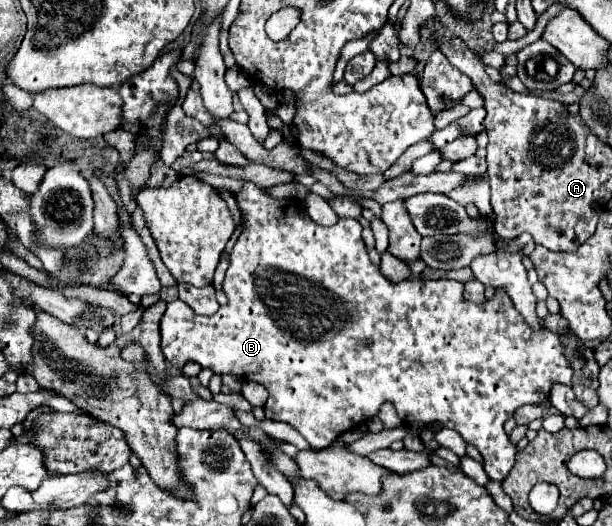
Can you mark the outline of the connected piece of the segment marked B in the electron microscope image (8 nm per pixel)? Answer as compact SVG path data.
M250 180L242 182L242 190L238 194L234 194L234 198L240 204L242 214L244 214L244 230L242 230L238 242L234 244L234 248L230 252L230 264L228 264L228 270L226 270L224 292L228 296L228 304L220 306L220 310L212 316L198 316L198 314L194 314L194 310L190 306L182 304L180 300L170 302L164 316L162 316L162 322L160 322L162 352L164 352L166 360L178 370L182 370L186 366L186 362L192 360L192 362L198 362L202 368L210 368L214 374L234 372L244 380L248 378L248 380L264 384L268 394L270 394L268 402L264 404L266 418L288 422L310 442L310 446L314 450L328 448L330 442L336 436L350 430L350 426L360 426L368 418L376 416L380 406L384 402L390 402L390 404L394 404L394 408L396 408L396 412L398 412L398 416L402 418L404 424L440 422L446 428L452 428L452 430L460 432L462 438L468 444L474 444L476 450L482 454L486 474L492 480L502 482L506 478L506 474L510 472L510 468L514 466L514 460L498 460L498 440L506 438L504 422L508 418L512 418L514 410L524 406L524 404L546 402L552 382L570 384L572 370L564 370L566 368L564 358L562 358L564 352L562 352L562 344L560 344L558 336L554 332L546 330L546 328L534 334L528 328L528 324L518 316L514 304L508 300L504 290L496 290L494 300L486 300L484 304L474 304L474 302L464 300L464 284L454 282L454 280L418 280L416 278L416 280L402 280L398 284L390 284L380 274L380 270L370 262L364 240L362 240L362 224L354 218L342 218L340 216L334 226L320 226L306 212L300 212L300 202L298 200L294 200L294 198L280 198L278 200L268 192L268 188L258 186Z

